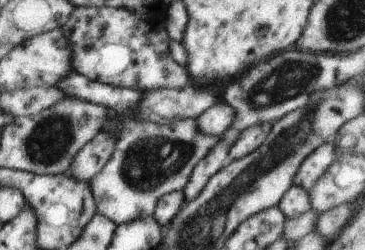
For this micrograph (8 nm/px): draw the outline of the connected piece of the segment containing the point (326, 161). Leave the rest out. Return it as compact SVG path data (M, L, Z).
M331 143L322 144L318 150L314 150L314 153L305 159L305 162L302 162L293 185L300 186L309 192L337 158Z

